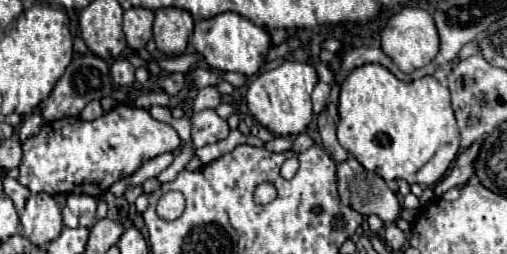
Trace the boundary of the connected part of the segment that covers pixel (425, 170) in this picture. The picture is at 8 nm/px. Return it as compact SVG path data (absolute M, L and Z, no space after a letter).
M368 63L354 69L342 83L340 89L340 121L338 121L338 141L348 149L360 165L368 171L378 173L386 181L404 179L410 185L434 185L444 177L450 163L458 155L460 133L450 107L448 87L440 85L434 77L422 77L416 81L400 81L386 67L378 63Z

